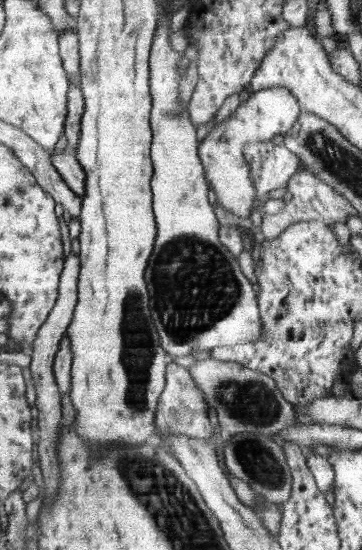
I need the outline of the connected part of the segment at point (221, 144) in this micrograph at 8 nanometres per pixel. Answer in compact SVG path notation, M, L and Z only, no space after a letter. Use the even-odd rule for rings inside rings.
M263 89L249 95L226 121L214 127L201 141L199 155L207 169L207 180L218 205L238 217L250 217L256 202L256 187L252 169L244 157L244 146L252 142L273 142L286 136L302 111L299 99L289 89Z

